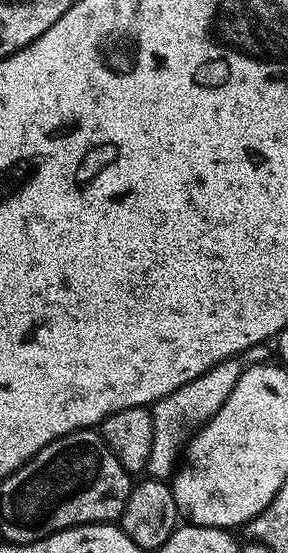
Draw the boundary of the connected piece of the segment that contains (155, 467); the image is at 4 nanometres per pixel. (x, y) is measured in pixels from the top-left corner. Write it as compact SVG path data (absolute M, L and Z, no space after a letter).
M238 358L220 362L216 366L212 366L212 370L200 374L200 378L180 386L180 390L168 394L153 404L152 454L146 463L146 472L153 479L166 480L175 471L189 430L197 429L207 420L211 420L220 410L220 406L224 406L224 402L228 402L228 394L232 394L232 390L236 390L236 382L240 378L243 367L243 361Z

